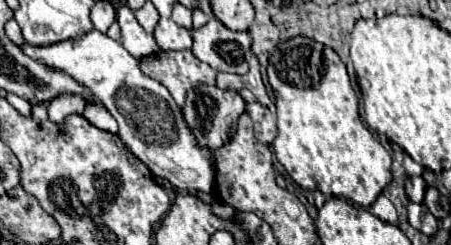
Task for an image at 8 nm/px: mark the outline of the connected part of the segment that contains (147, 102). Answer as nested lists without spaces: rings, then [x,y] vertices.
[[[92,29],[78,39],[60,41],[44,47],[24,43],[20,45],[20,49],[30,59],[58,69],[90,89],[90,93],[102,105],[106,105],[106,109],[118,121],[118,137],[152,171],[152,175],[168,179],[182,191],[200,189],[208,195],[214,193],[214,151],[200,149],[196,145],[196,139],[186,127],[182,111],[176,107],[168,89],[144,75],[138,67],[138,59],[134,59],[118,41]]]

